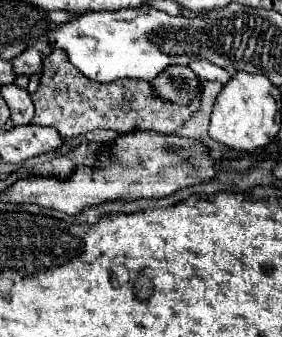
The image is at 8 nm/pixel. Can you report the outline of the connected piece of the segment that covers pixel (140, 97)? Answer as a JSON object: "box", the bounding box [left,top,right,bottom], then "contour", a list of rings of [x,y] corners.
{"box":[31,50,201,138],"contour":[[[53,50],[49,56],[45,56],[43,64],[45,70],[39,80],[39,88],[35,94],[31,94],[35,104],[31,124],[53,126],[63,138],[75,138],[95,128],[113,128],[117,132],[155,130],[161,134],[171,134],[173,130],[181,128],[183,122],[199,108],[201,96],[197,96],[189,106],[177,106],[155,98],[149,82],[93,82],[69,62],[63,50]]]}

